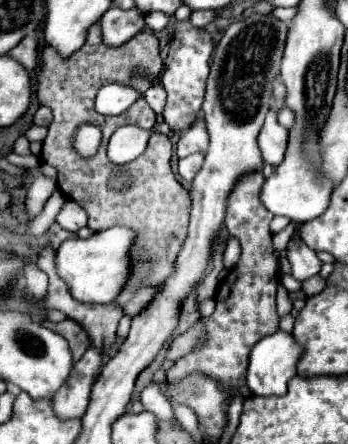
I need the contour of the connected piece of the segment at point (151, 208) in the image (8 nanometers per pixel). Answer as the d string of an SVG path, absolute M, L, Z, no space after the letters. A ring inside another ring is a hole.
M94 24L88 30L86 44L74 52L70 58L62 60L52 48L44 48L42 62L38 64L36 82L38 82L38 100L44 106L50 106L54 112L54 120L48 128L48 136L42 146L40 160L44 164L52 164L58 168L58 188L78 204L88 214L88 226L94 232L106 230L110 226L128 226L138 230L138 246L132 254L132 276L128 280L128 286L118 296L118 304L124 308L124 312L132 318L140 310L146 308L146 304L154 298L154 292L158 292L158 286L166 276L170 276L170 270L174 270L174 260L178 256L178 250L182 248L188 232L188 214L190 214L190 198L188 190L176 180L176 176L170 170L170 140L168 136L154 134L148 142L148 148L142 156L138 156L134 162L116 166L106 158L106 146L108 138L114 134L116 128L124 124L138 124L140 128L152 128L156 122L154 110L146 104L144 96L140 96L124 114L120 116L102 116L94 110L94 98L96 92L110 82L122 82L126 86L132 86L134 90L146 90L150 88L150 78L134 78L132 70L138 66L144 66L150 76L158 76L162 72L162 58L158 50L158 38L152 32L138 32L140 36L130 38L126 44L118 48L110 48L102 42L100 26ZM82 122L98 124L102 128L104 140L98 150L98 156L84 160L72 150L72 134L74 128ZM124 172L130 176L130 184L122 190L114 190L108 186L108 180Z

